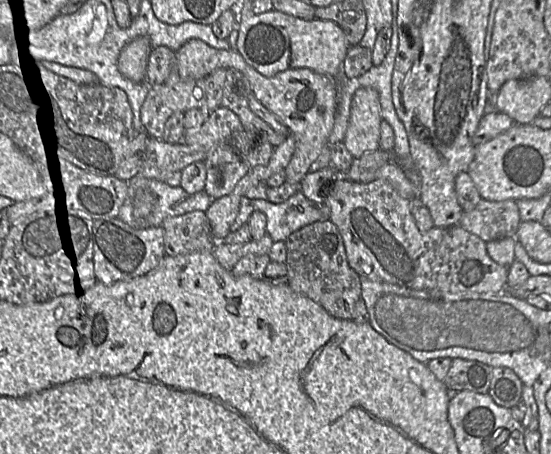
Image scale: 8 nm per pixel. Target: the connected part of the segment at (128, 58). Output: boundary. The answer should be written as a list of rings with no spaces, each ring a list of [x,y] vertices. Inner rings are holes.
[[[147,36],[137,37],[129,42],[118,57],[121,74],[135,83],[145,82],[148,57],[152,49]]]

